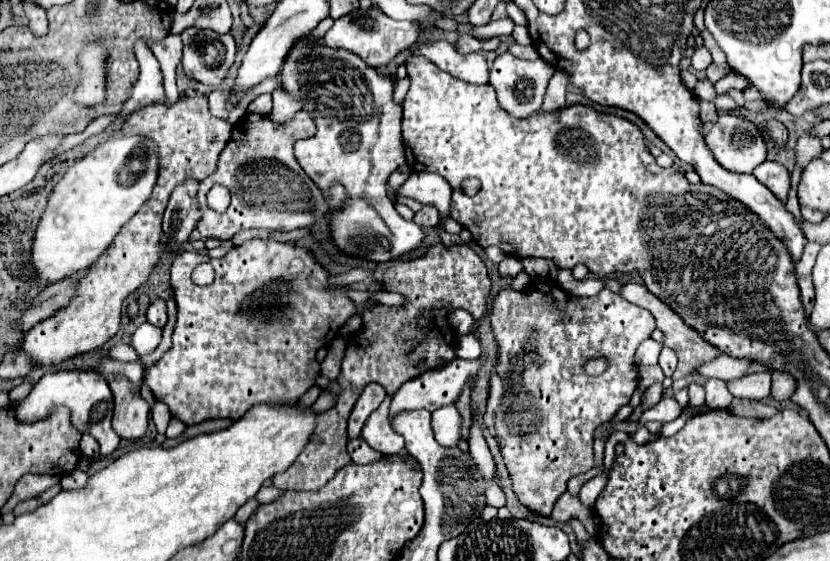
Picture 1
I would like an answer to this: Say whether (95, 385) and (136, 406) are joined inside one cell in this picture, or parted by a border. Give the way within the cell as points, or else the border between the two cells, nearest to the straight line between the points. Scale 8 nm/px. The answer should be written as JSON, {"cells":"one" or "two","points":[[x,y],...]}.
{"cells":"two","points":[[107,379],[110,391],[113,393],[114,402],[112,427],[113,430],[115,430],[115,432],[120,436],[121,439]]}

